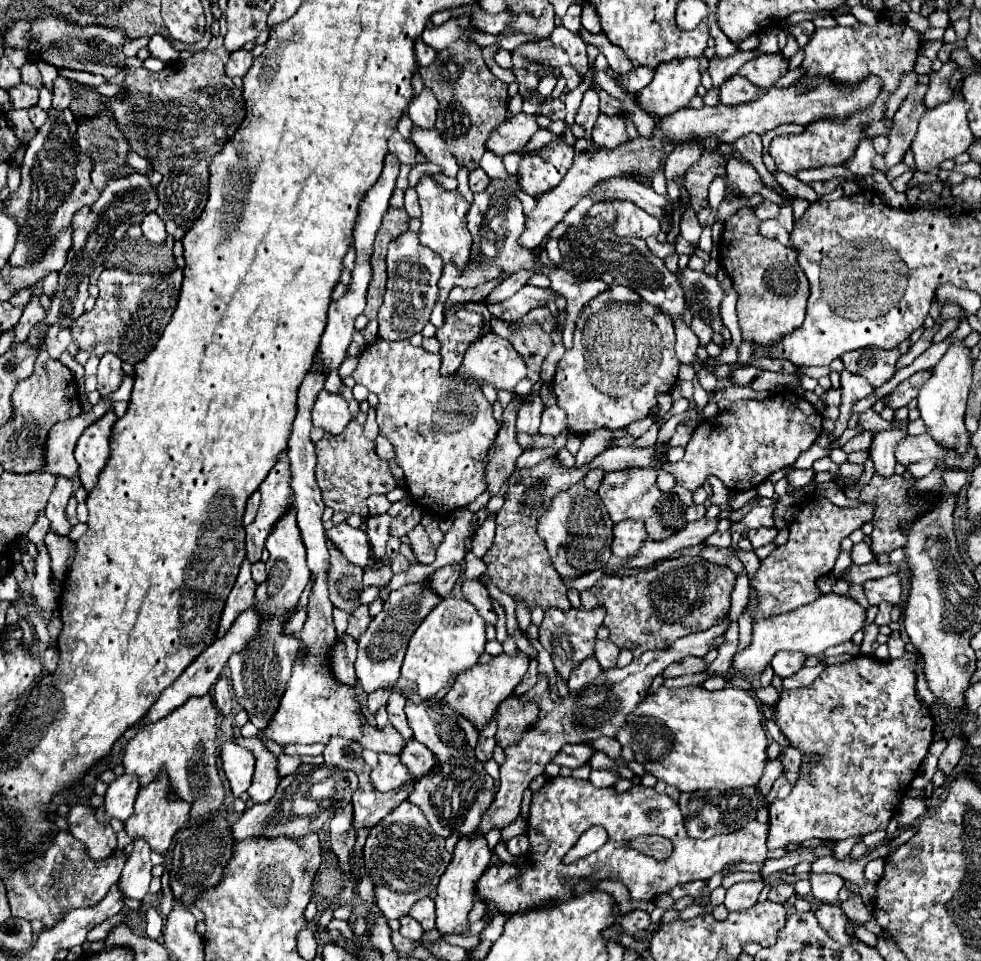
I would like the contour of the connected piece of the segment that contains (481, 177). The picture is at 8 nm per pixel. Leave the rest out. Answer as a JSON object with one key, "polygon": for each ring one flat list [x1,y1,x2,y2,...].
{"polygon":[[480,167,470,173,470,189,472,189,472,193,484,191,488,187,488,183,490,183,490,177]]}

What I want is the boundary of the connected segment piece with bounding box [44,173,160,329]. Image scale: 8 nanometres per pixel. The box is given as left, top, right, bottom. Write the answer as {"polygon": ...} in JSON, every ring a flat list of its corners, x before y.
{"polygon":[[132,173,122,179,112,179,100,199,94,205,86,205,78,209,72,217,72,247,66,257,66,265,60,271,58,277,58,289,52,295,52,305,46,311,44,325,46,329,52,325,58,327,70,327,82,313,84,313,84,303,88,299,88,281,86,277,102,265,102,261,114,251,118,241,126,235,130,225,142,223,142,217,156,211,160,205,158,193,152,187,150,179,140,173]]}

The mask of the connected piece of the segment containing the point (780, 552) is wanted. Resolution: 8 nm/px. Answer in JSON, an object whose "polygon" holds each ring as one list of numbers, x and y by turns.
{"polygon":[[802,499,798,507,800,513,790,525,788,543,762,559,762,565,752,579,752,585,758,591,758,607,752,611,754,619,786,613,818,599,820,589,816,587,816,581,832,571,836,557,840,555,840,541,874,515,874,507,866,503,860,507,836,507,828,499]]}

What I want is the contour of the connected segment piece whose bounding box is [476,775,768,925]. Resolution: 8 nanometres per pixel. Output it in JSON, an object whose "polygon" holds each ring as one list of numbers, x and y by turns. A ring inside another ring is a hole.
{"polygon":[[558,775,548,779,542,789,532,795,528,819,530,825,526,837,530,841,530,847,524,855,520,855,522,861,490,865,476,883,476,895,486,907,486,913,482,917,486,925,492,923,496,913,528,913,534,909,550,907,554,901,568,901,574,895,590,893,598,885,596,877,618,879,630,891,630,897,634,901,652,901,658,895,668,893,674,885,694,879,710,879,712,875,720,873,728,863,764,863,768,853,768,825,762,825,758,821,750,821,740,831,718,835,706,841,688,839,678,803,672,801,668,795,644,785,632,785,628,791,618,793,614,787,598,789,590,783,590,779],[648,809,658,809,660,817,656,821,650,821,646,817],[592,825,602,825,608,831,606,845,572,865,564,865,562,859,568,849,574,847,580,835],[652,833,672,841,674,851,666,861,654,861,640,851,626,849,628,839]]}

